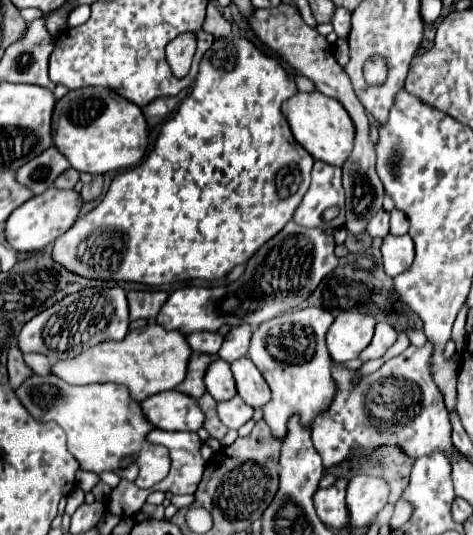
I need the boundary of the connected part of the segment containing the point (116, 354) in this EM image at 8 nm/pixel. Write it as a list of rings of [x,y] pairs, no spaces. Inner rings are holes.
[[[146,325],[144,329],[132,329],[122,341],[104,341],[72,359],[60,359],[52,363],[50,373],[70,385],[122,383],[128,387],[132,399],[140,403],[154,393],[176,389],[184,381],[190,353],[184,335],[164,331],[160,325]]]

